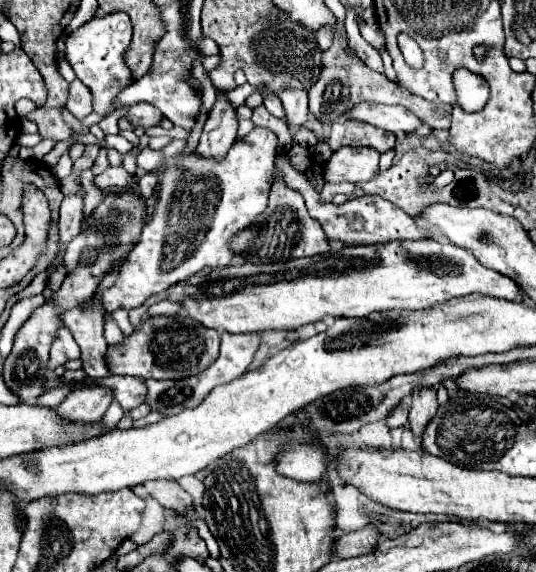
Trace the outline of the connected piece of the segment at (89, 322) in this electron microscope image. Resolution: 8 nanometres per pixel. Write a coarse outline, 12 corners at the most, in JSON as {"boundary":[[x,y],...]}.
{"boundary":[[103,306],[60,315],[81,348],[91,378],[111,376],[103,336]]}

